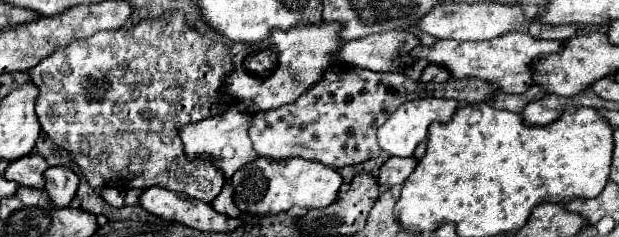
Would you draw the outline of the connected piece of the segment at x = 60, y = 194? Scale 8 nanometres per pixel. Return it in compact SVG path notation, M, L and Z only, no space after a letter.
M50 167L46 173L46 191L58 207L68 207L78 189L78 175L68 167Z

